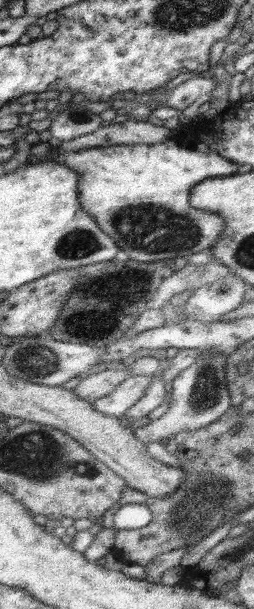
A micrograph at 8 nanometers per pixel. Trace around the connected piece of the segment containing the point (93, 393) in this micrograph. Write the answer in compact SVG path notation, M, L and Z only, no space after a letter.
M130 368L119 371L102 370L102 372L80 378L79 383L71 391L78 398L92 404L95 400L110 394L120 382L130 376L132 376Z

